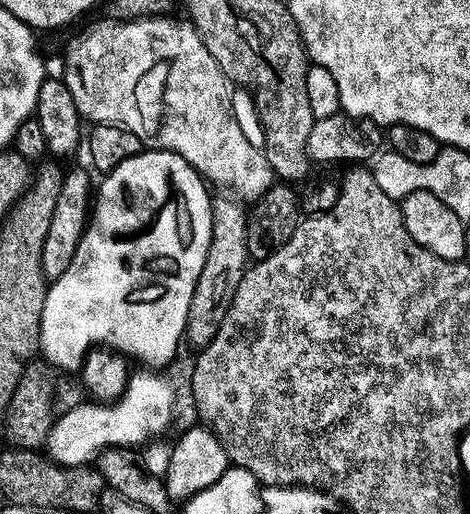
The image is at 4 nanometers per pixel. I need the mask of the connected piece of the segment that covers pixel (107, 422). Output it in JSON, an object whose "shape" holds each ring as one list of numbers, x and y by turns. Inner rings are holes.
{"shape":[[159,371,132,372,127,390,114,403,84,403,68,413,60,413,51,426,47,437,45,453,56,465,86,465,94,462,105,449,120,447,140,447,150,437,159,437,171,425,171,416,175,413,175,389,162,377]]}

